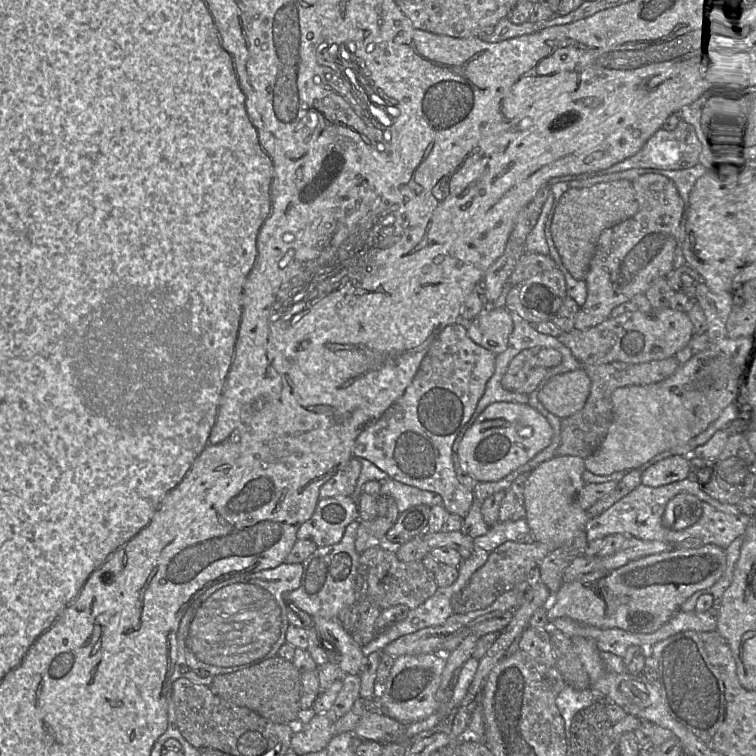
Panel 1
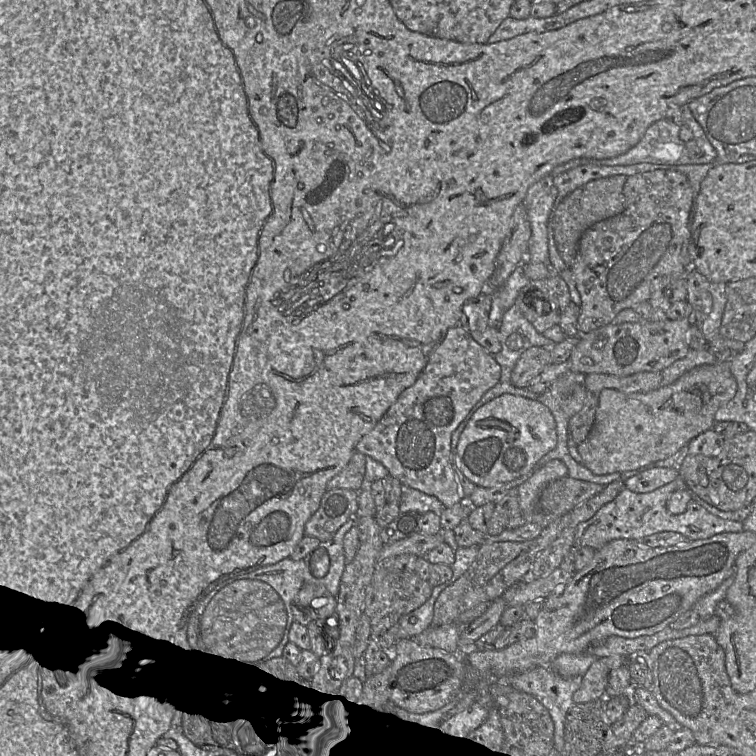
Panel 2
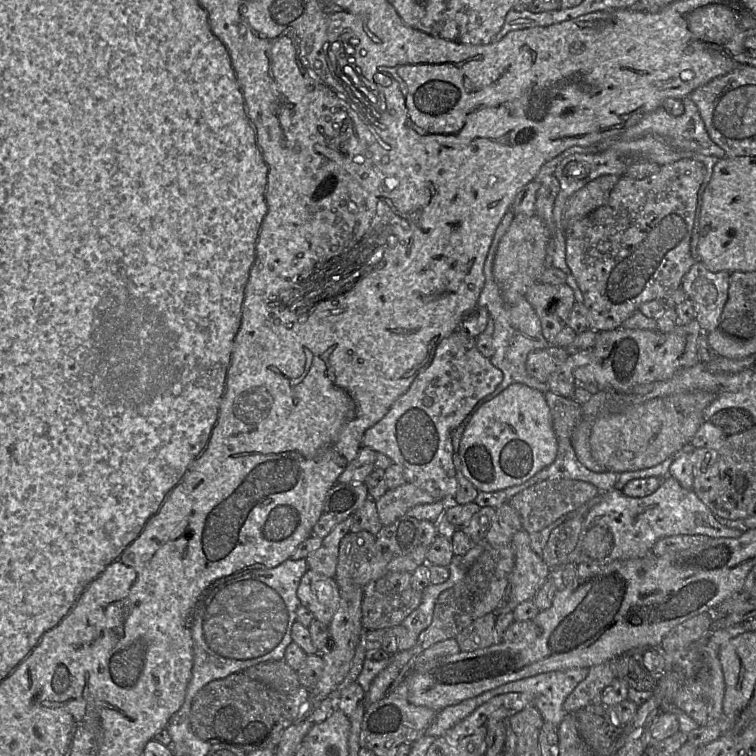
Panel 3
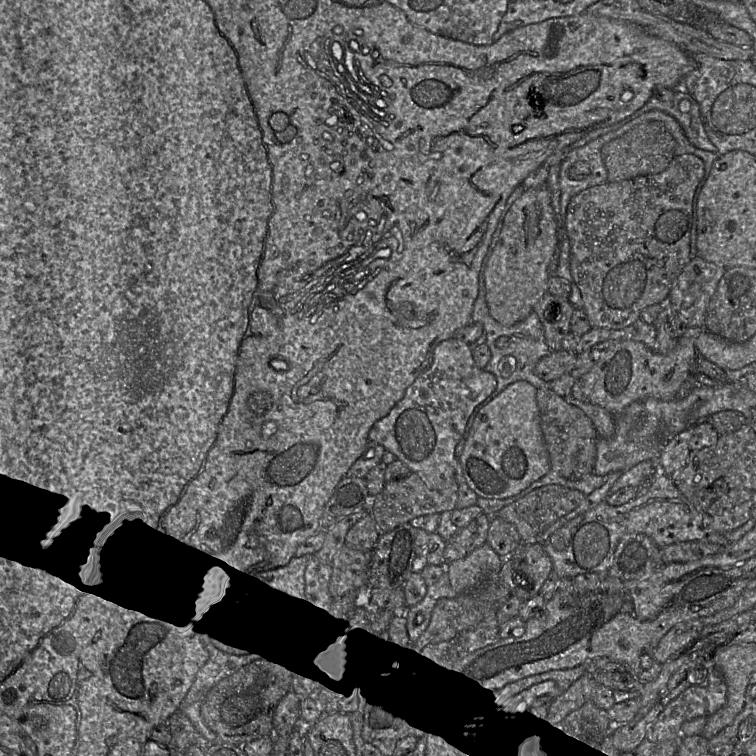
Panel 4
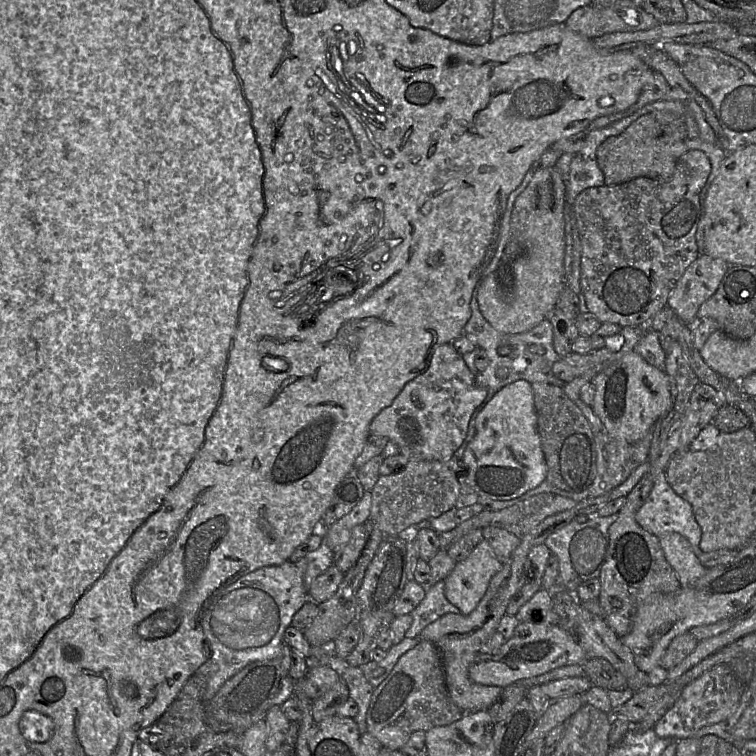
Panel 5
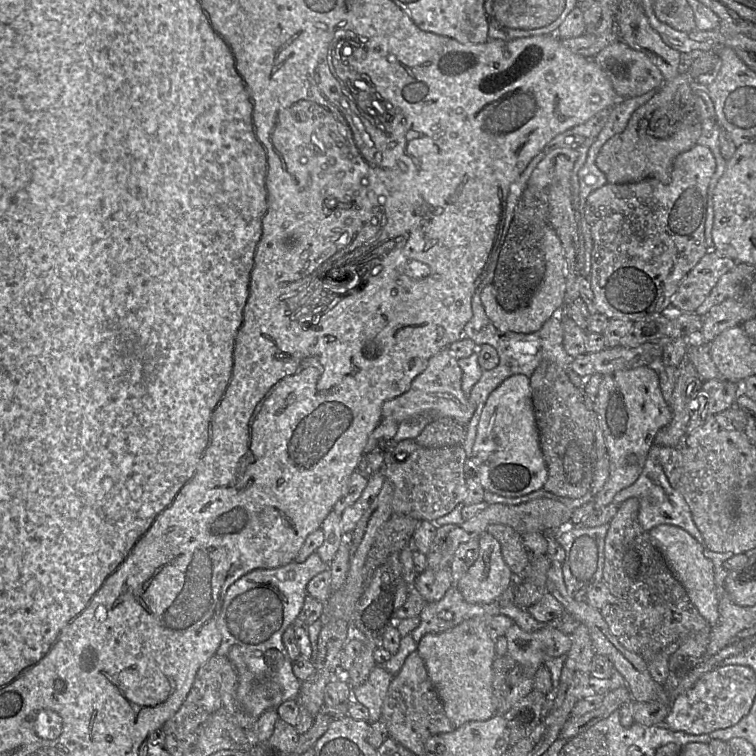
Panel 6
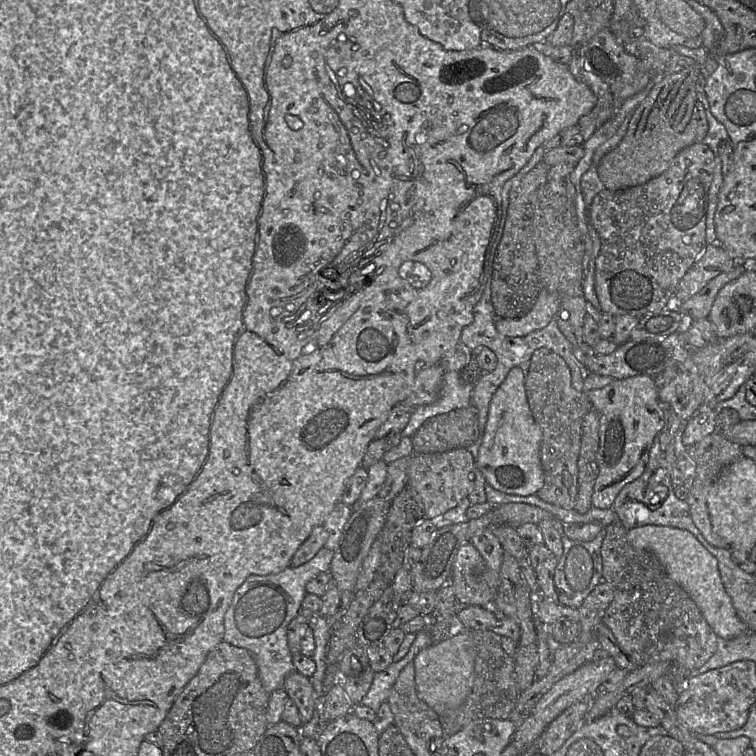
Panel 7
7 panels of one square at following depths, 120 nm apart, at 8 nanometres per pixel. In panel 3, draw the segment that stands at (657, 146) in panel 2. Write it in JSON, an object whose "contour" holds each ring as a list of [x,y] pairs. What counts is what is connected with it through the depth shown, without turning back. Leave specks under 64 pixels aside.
{"contour":[[[687,96],[682,99],[684,112],[680,116],[672,116],[659,107],[655,111],[646,114],[638,124],[627,129],[618,137],[621,141],[636,141],[650,137],[666,145],[672,152],[694,152],[706,156],[714,156],[718,159],[725,158],[726,154],[709,137],[704,122],[700,116],[699,109],[692,99]]]}

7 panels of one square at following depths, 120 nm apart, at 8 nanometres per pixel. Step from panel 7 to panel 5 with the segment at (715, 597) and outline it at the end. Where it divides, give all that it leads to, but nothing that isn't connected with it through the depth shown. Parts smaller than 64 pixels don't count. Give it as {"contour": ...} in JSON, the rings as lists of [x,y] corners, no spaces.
{"contour":[[[676,532],[658,537],[665,558],[675,571],[681,588],[695,582],[706,572],[694,554],[689,541]]]}

